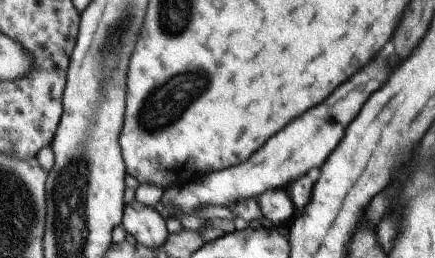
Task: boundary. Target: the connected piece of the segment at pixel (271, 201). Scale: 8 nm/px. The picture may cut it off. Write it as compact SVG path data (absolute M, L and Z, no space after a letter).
M284 188L272 189L257 197L262 215L271 223L290 223L297 209L291 203L289 190Z

